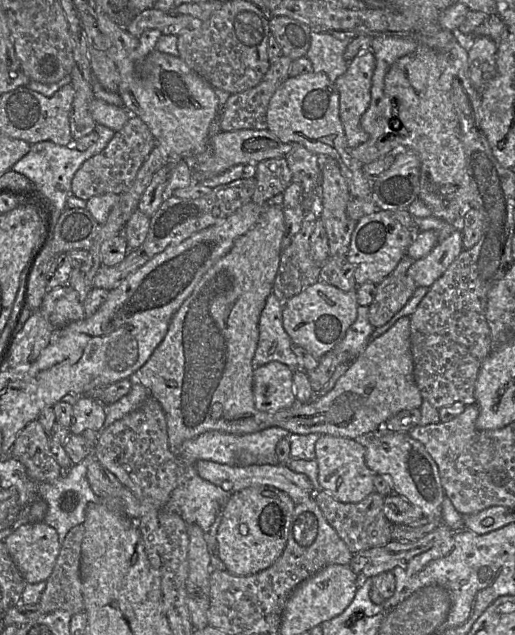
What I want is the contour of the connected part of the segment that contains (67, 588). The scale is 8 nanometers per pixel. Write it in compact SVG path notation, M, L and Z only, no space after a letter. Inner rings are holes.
M74 526L66 534L53 571L38 602L41 610L51 613L63 610L70 615L84 611L80 579L81 543L84 526Z

